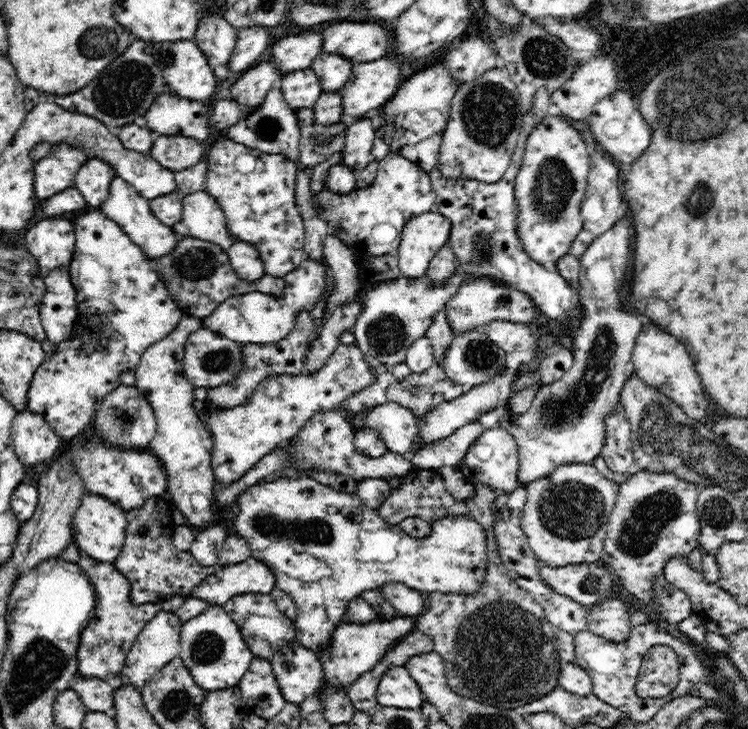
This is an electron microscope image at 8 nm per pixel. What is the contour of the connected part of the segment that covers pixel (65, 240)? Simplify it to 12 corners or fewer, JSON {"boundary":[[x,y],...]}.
{"boundary":[[39,216],[22,235],[48,276],[75,253],[73,220]]}

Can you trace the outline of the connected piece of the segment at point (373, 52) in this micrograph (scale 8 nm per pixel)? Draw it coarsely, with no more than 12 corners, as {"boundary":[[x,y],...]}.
{"boundary":[[342,20],[322,30],[322,50],[353,64],[386,57],[391,31]]}

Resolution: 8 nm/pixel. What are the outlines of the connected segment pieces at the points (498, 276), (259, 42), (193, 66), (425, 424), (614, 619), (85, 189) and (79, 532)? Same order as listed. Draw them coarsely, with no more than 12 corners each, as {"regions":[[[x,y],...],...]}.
{"regions":[[[520,158],[495,183],[429,173],[460,273],[524,292],[549,320],[579,295],[516,234]],[[266,27],[237,31],[228,60],[242,72],[260,62],[270,44]],[[137,39],[84,89],[51,100],[123,127],[160,93],[208,103],[194,40]],[[501,372],[454,400],[417,416],[420,445],[461,426],[512,396],[516,372]],[[620,600],[588,612],[588,631],[622,642],[633,629]],[[88,158],[75,183],[88,206],[108,198],[115,176],[107,161]],[[87,491],[74,512],[74,544],[98,562],[118,558],[126,511]]]}

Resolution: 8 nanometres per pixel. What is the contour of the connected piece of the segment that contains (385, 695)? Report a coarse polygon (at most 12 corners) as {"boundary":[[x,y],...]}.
{"boundary":[[390,665],[377,683],[382,706],[418,711],[418,683],[404,666]]}

